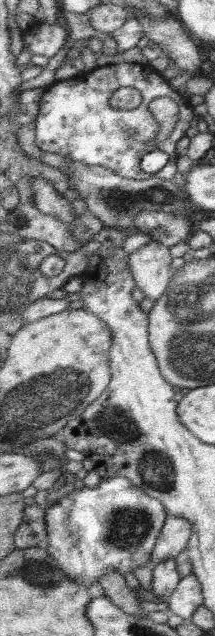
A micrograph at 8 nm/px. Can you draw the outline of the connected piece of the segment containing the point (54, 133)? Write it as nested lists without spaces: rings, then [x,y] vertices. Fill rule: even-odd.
[[[115,61],[114,64],[97,65],[88,73],[79,74],[74,78],[64,79],[41,90],[39,111],[35,116],[35,143],[43,151],[62,155],[87,165],[98,165],[118,173],[121,177],[134,180],[155,176],[164,180],[172,180],[177,173],[177,141],[186,136],[195,114],[190,101],[175,91],[155,68],[146,64],[132,64],[131,61]],[[119,87],[135,87],[142,95],[142,103],[132,110],[113,109],[109,99]],[[157,97],[169,97],[178,105],[178,120],[173,133],[165,140],[155,142],[159,134],[160,124],[153,118],[149,103]],[[129,129],[141,129],[139,141],[131,147],[125,141],[125,133]],[[159,150],[169,154],[167,165],[151,175],[140,168],[141,158],[150,151]]]

